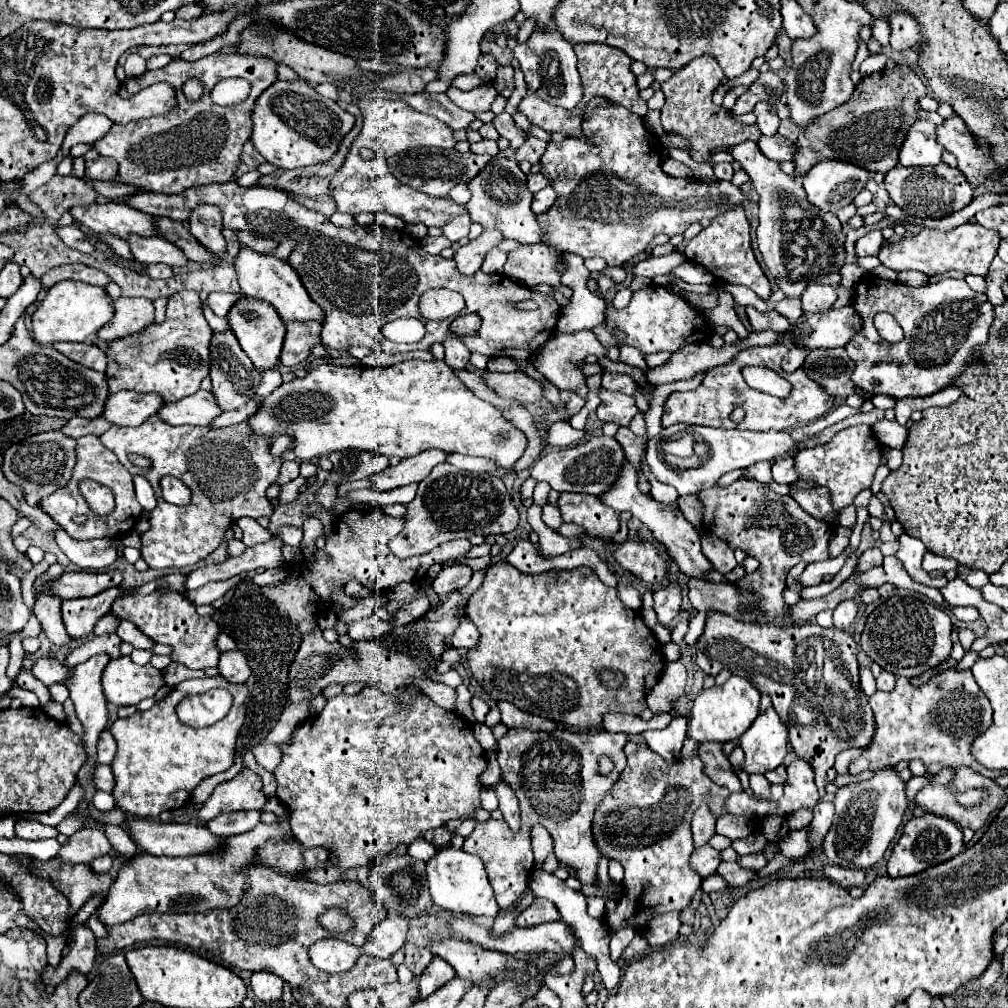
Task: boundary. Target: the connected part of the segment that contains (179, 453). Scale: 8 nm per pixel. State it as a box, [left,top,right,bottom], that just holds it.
[100,414,282,568]

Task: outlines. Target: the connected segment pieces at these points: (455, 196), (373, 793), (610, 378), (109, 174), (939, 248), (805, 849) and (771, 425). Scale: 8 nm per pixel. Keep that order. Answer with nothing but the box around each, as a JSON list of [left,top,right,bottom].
[[448,184,470,204],[276,688,486,870],[602,372,636,396],[86,158,118,180],[880,224,1000,276],[776,830,810,858],[662,342,834,430]]

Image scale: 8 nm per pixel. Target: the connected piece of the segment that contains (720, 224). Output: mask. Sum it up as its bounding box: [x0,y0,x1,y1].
[688,206,772,300]

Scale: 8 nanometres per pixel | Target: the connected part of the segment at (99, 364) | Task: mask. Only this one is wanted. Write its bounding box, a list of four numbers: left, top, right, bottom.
[54,342,106,372]

